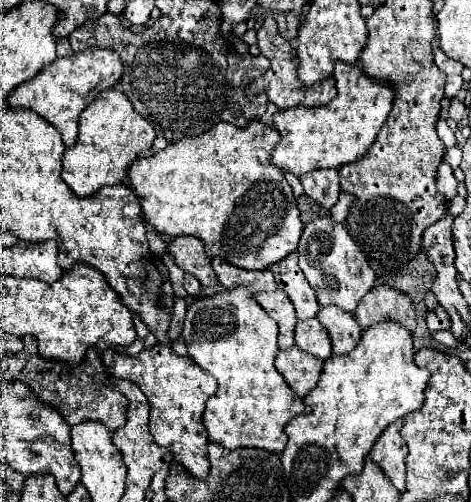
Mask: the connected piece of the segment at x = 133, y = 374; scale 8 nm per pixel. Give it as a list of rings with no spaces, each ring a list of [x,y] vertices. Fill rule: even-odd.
[[[154,345],[152,349],[144,349],[140,351],[136,357],[126,357],[126,355],[120,355],[112,349],[106,349],[102,355],[100,355],[106,371],[112,375],[112,377],[118,377],[118,379],[128,379],[132,383],[136,383],[140,387],[140,391],[146,395],[148,399],[148,405],[150,405],[150,435],[152,439],[160,445],[160,447],[166,447],[172,455],[174,455],[174,461],[180,463],[182,467],[186,467],[186,471],[196,477],[196,479],[206,479],[208,477],[208,469],[210,469],[210,463],[208,463],[208,435],[206,435],[206,429],[204,429],[204,423],[202,423],[202,413],[204,413],[204,403],[206,399],[216,391],[218,383],[212,375],[204,373],[200,367],[196,367],[196,363],[192,363],[190,357],[180,357],[176,355],[172,349],[168,347],[162,347],[162,345]]]

